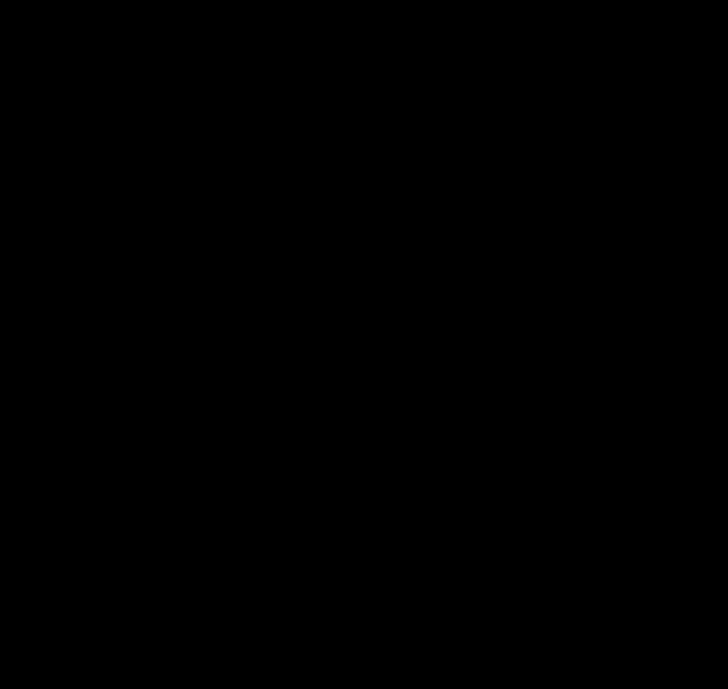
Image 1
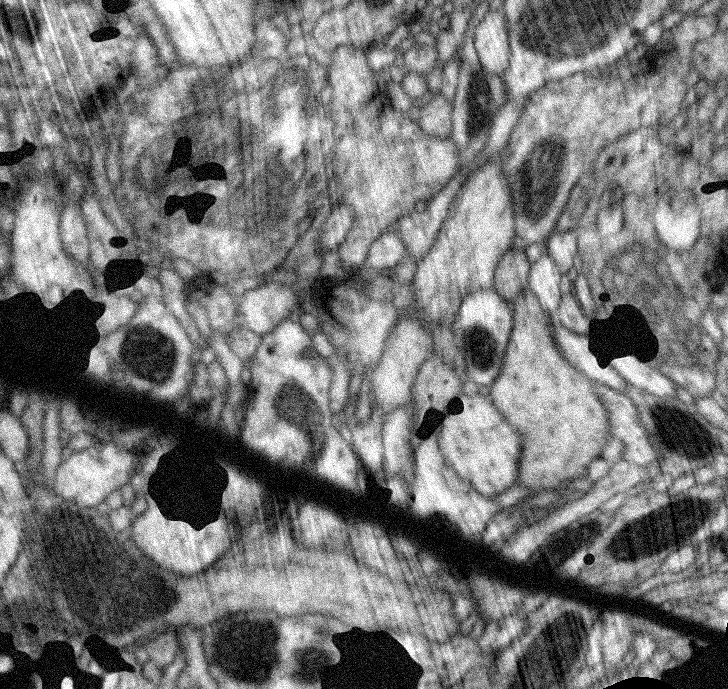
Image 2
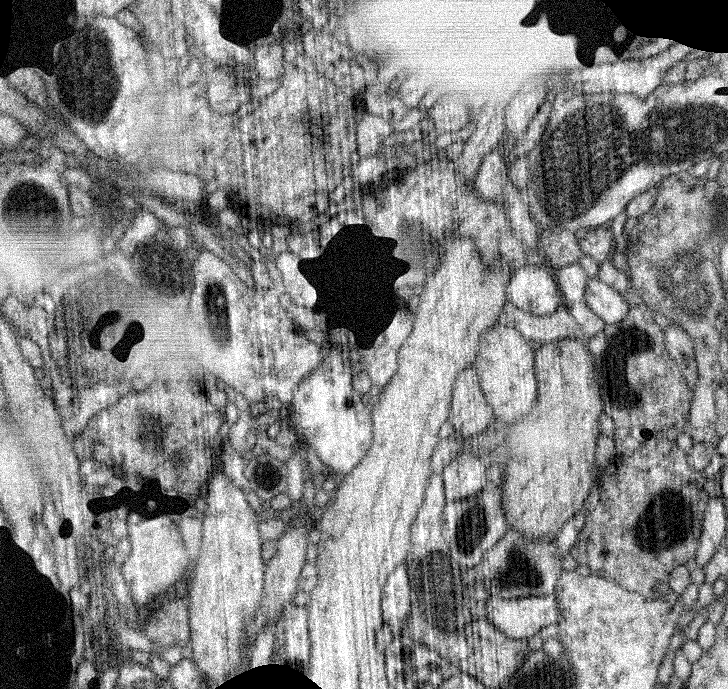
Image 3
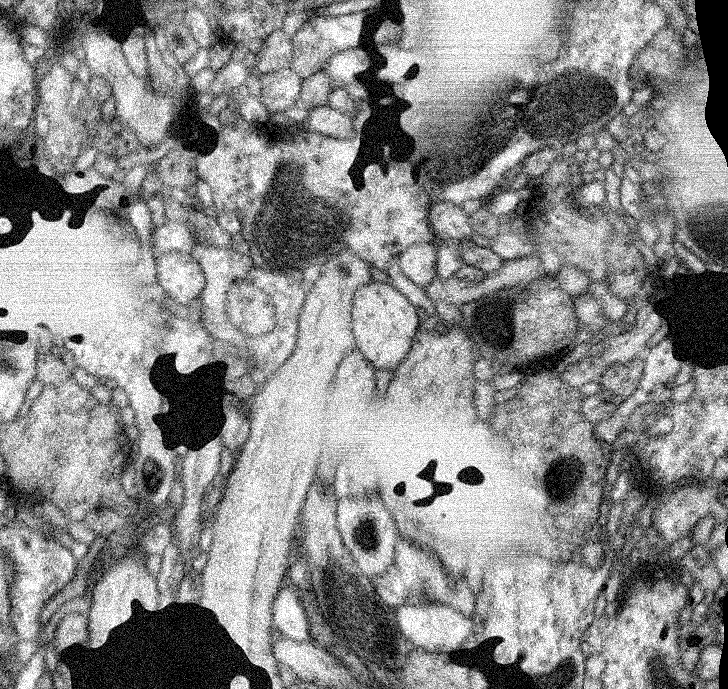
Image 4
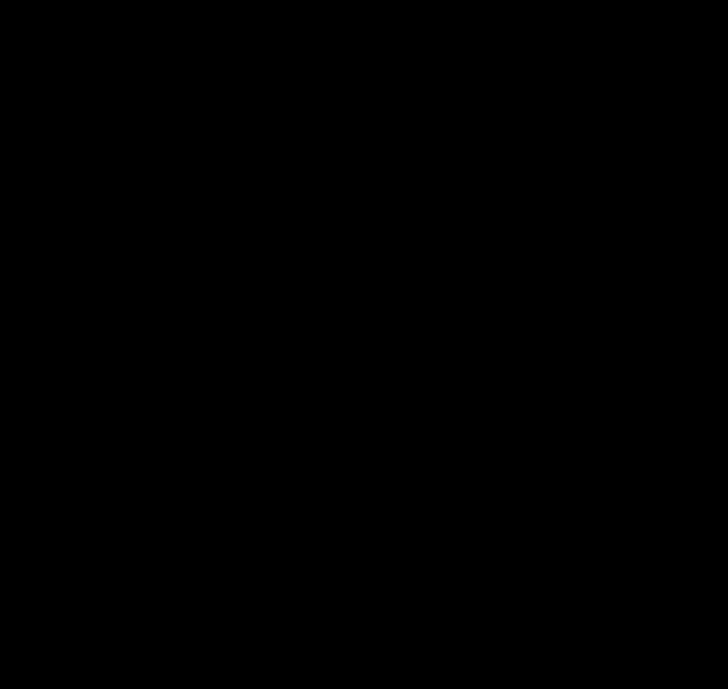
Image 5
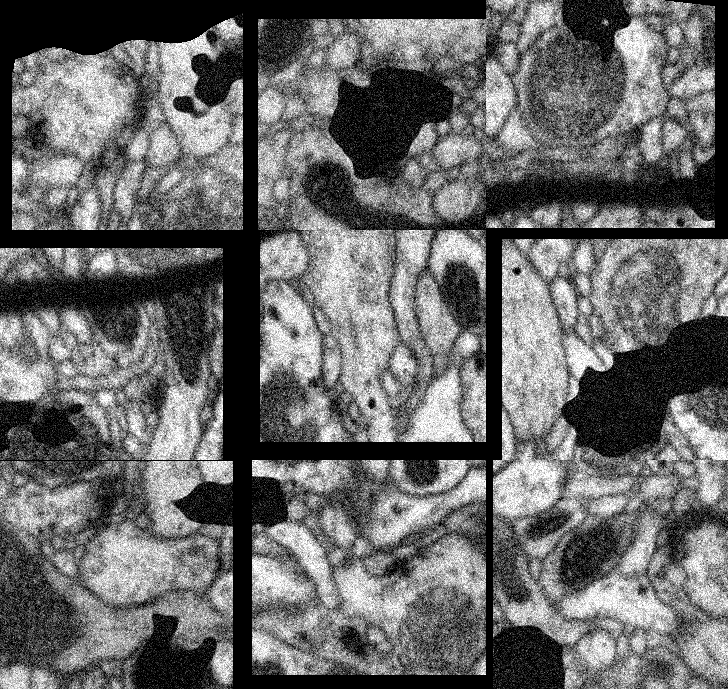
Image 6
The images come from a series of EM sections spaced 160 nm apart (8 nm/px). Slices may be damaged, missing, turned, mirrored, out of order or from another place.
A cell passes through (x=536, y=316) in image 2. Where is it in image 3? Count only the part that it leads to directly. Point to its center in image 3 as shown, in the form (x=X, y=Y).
(x=548, y=476)

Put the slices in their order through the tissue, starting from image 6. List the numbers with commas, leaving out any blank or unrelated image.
6, 2, 3, 4

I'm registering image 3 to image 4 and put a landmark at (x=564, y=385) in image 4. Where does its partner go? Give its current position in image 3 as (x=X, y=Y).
(x=666, y=442)

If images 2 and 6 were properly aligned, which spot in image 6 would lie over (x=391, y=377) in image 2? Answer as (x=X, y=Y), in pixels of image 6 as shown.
(x=388, y=340)

